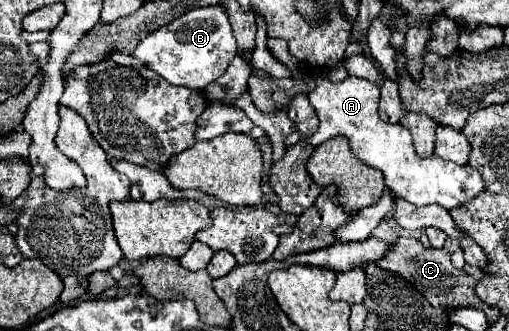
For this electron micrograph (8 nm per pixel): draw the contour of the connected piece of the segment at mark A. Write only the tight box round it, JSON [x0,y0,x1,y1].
[308,76,484,208]

